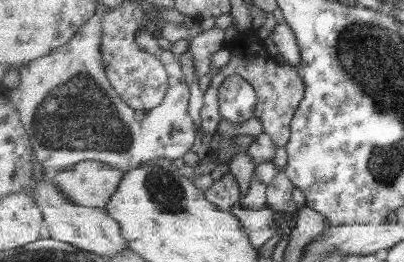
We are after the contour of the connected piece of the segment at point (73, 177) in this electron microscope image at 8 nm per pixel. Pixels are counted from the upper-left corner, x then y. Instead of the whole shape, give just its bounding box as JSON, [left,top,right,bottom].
[54,160,125,208]

